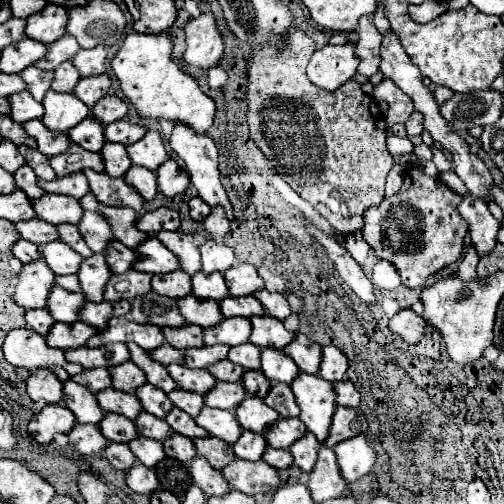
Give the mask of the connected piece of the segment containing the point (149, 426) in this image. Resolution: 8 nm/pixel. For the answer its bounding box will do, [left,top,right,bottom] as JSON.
[134,412,170,440]

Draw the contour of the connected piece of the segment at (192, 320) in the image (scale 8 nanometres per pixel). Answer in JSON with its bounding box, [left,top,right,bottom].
[178,294,224,328]

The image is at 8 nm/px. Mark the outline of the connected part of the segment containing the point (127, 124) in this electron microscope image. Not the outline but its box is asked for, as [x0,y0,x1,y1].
[104,120,148,146]

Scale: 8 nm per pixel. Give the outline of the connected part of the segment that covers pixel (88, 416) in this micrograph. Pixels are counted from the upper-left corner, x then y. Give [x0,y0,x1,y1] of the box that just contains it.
[64,382,104,424]

